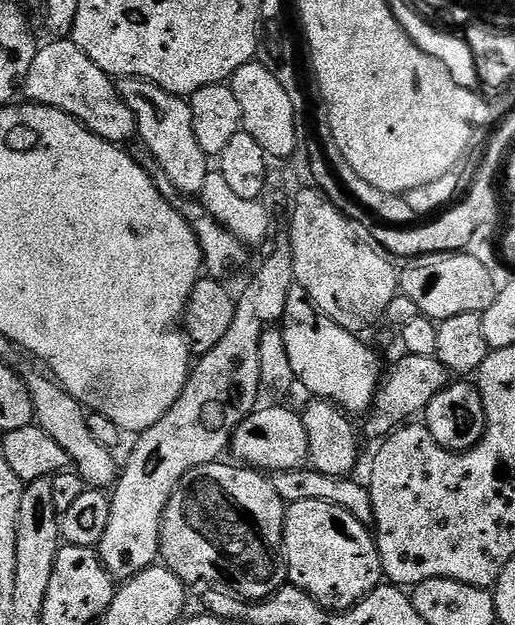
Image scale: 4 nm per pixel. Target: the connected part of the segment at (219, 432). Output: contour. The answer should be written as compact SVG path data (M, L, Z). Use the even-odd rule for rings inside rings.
M287 232L278 233L275 234L276 246L273 247L272 254L257 267L256 274L249 279L248 286L241 291L240 297L238 293L235 298L234 323L230 323L230 328L226 330L226 335L222 335L218 347L203 354L197 360L200 362L191 366L186 387L182 395L178 395L174 407L170 407L170 411L166 411L166 415L162 415L162 419L154 423L154 427L135 438L136 446L133 447L128 462L125 465L123 462L122 472L117 476L110 493L110 523L106 523L106 535L102 535L98 546L106 571L117 582L128 581L157 564L160 556L160 524L178 483L190 471L194 471L194 467L220 461L223 453L231 446L236 428L258 408L256 400L262 394L258 371L258 342L269 327L283 322L286 299L290 299L290 291L297 288L292 238Z

